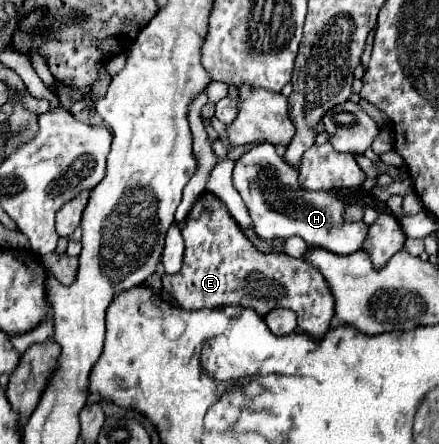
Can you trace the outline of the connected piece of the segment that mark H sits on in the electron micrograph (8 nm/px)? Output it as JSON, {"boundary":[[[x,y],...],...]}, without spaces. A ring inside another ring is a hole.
{"boundary":[[[270,143],[254,145],[246,151],[234,167],[234,187],[244,199],[254,229],[262,239],[300,235],[310,247],[324,247],[336,255],[350,255],[362,247],[366,223],[344,223],[342,215],[346,203],[334,191],[304,191],[298,185],[298,173],[282,157],[276,155],[276,149]]]}

